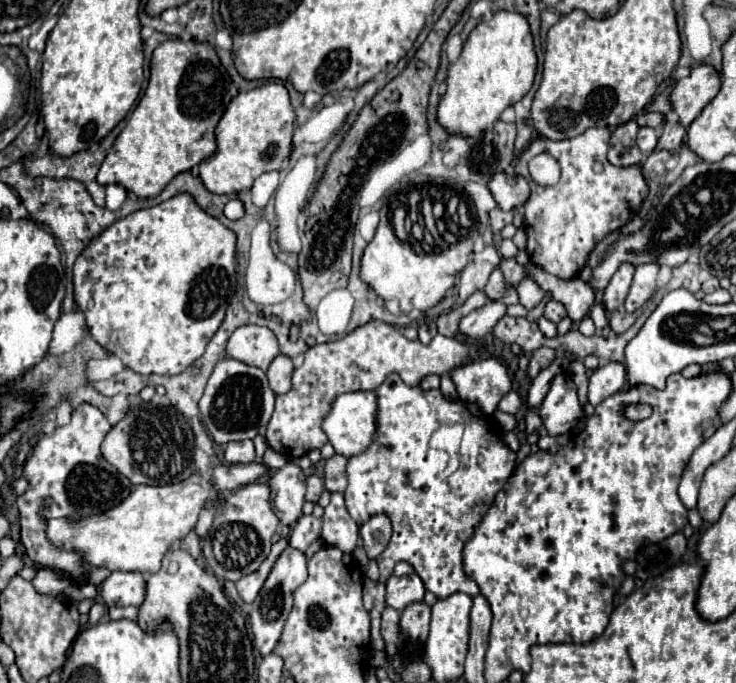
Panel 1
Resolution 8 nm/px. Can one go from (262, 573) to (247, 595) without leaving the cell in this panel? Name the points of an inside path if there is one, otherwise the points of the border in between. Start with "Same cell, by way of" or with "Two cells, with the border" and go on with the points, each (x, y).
Same cell, by way of (255, 584)

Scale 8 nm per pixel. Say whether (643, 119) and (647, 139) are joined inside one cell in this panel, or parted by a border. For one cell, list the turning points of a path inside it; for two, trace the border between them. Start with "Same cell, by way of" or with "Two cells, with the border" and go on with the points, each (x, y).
Two cells, with the border (641, 128), (651, 127), (652, 129), (660, 130)

